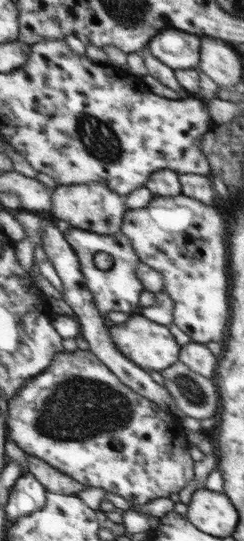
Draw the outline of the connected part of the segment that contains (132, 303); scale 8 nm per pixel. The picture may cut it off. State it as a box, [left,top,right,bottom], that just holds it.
[57,220,143,317]

